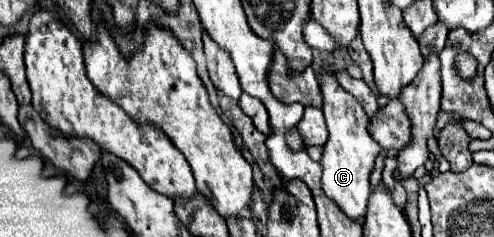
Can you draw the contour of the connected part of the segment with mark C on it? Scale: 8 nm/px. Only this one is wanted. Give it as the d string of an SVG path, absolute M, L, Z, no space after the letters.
M333 73L321 75L321 93L323 93L323 113L327 119L329 139L323 147L323 179L321 187L329 199L333 199L339 209L353 221L365 217L367 209L367 197L371 193L369 175L375 167L375 159L381 151L381 147L373 141L373 137L367 131L367 113L363 107L353 99L351 93L347 93L343 87L339 87Z

